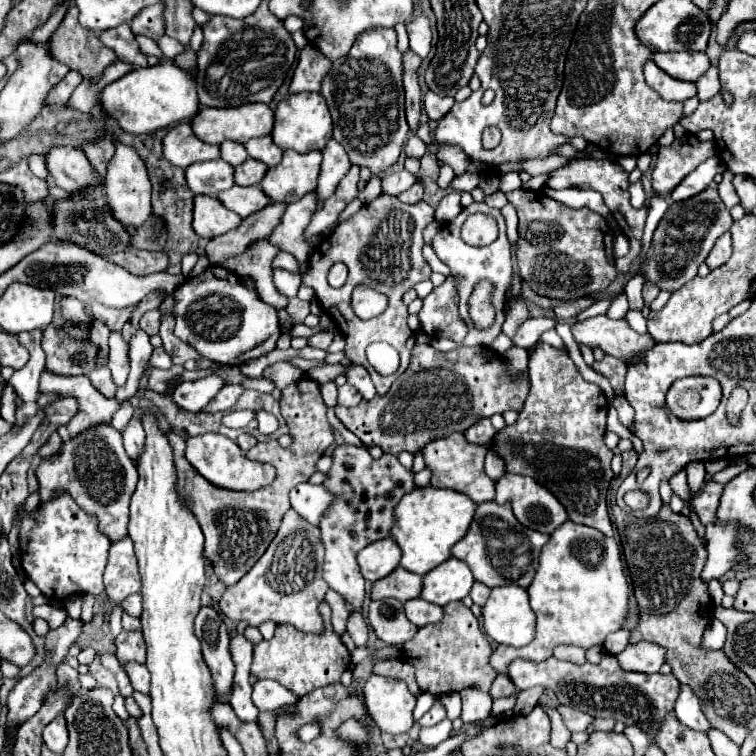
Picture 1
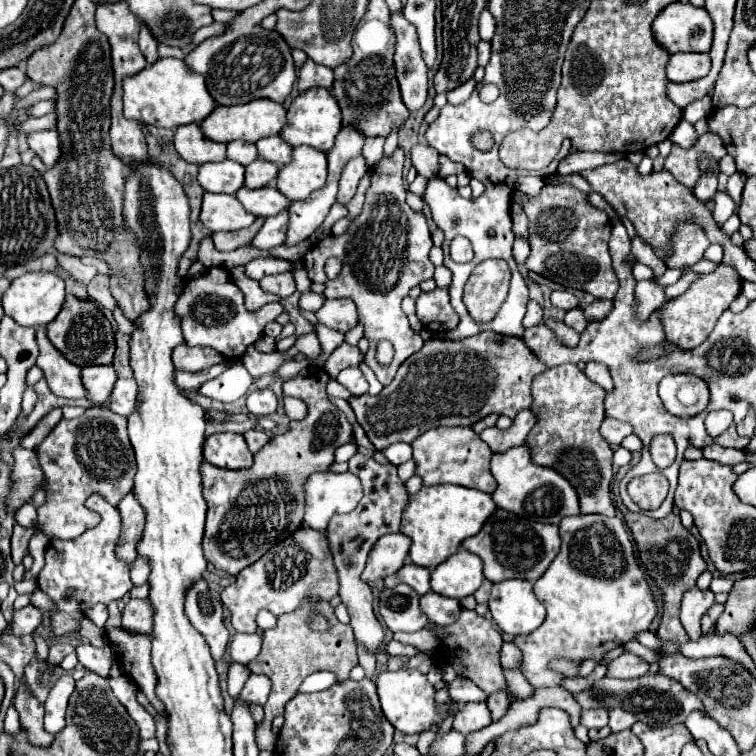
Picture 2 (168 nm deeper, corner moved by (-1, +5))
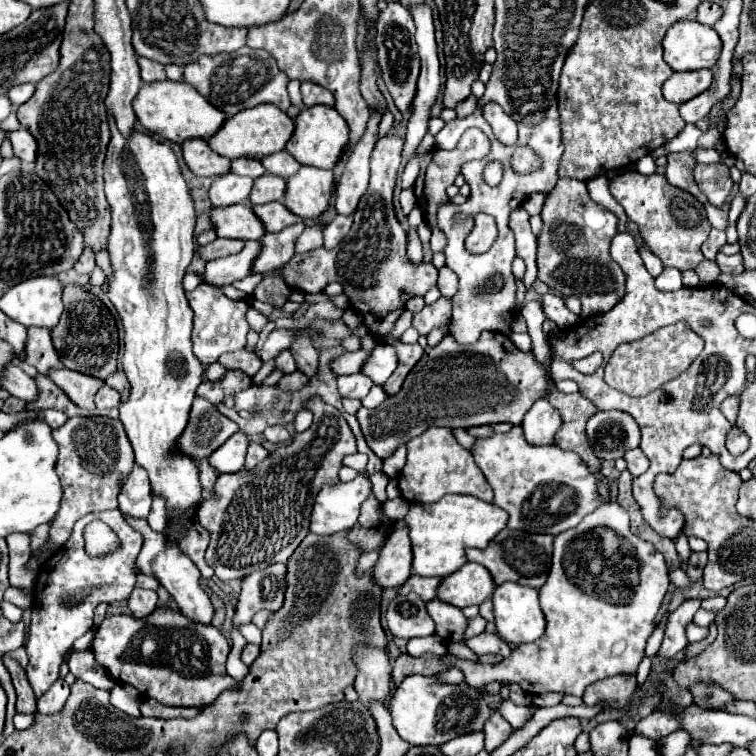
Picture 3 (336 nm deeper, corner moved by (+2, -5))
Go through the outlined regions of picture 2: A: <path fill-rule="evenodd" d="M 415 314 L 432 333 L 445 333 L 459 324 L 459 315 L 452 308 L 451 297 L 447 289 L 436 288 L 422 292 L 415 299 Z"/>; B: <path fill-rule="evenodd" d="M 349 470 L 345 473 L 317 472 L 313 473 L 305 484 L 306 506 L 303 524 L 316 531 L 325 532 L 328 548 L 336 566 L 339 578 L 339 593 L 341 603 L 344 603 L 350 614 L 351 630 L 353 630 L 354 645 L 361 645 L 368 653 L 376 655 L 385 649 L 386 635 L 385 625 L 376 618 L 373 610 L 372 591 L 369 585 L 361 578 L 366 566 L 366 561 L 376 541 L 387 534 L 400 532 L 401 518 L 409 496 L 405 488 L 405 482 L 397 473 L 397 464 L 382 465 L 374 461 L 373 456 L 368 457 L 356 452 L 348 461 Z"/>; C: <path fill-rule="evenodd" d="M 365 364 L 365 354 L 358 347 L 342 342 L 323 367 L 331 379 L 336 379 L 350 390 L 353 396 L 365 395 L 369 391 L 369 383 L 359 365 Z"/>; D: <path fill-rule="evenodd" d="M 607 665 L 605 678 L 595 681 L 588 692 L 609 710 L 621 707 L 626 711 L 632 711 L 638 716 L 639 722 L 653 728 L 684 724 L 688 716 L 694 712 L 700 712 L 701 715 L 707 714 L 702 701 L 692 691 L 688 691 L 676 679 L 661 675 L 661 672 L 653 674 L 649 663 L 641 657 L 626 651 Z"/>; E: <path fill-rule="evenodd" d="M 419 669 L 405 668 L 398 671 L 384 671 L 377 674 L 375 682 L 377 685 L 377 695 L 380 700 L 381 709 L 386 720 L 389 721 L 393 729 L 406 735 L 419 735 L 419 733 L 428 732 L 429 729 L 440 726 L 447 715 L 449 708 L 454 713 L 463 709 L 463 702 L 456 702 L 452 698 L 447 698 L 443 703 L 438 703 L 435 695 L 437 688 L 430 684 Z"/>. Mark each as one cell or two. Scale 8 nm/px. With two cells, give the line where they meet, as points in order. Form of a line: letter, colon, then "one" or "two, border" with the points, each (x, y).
A: one
B: two, border (348, 470), (360, 481), (361, 498), (350, 512), (333, 515), (325, 532)
C: two, border (358, 366), (350, 365), (342, 368), (335, 378)
D: two, border (650, 671), (632, 678), (605, 678)
E: one

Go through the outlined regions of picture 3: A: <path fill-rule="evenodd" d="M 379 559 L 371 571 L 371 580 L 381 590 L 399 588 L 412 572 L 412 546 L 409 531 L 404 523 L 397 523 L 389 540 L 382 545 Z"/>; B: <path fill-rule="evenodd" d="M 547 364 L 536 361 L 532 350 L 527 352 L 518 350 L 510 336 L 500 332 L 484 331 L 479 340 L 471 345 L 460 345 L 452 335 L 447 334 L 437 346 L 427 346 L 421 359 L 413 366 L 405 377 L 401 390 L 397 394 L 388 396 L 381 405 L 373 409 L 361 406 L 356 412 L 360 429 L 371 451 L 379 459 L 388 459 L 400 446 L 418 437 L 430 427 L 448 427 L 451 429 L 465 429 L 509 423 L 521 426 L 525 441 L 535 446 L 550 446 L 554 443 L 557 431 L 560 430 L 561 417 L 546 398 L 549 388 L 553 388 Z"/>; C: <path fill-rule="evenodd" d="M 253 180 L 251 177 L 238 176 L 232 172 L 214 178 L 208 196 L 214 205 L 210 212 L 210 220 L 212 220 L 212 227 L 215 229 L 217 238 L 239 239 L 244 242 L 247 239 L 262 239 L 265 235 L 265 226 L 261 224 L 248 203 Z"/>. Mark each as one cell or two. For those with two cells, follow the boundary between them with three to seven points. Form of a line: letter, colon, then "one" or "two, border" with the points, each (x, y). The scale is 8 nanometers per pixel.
A: one
B: two, border (545, 397), (539, 398), (526, 411), (520, 425)
C: two, border (247, 203), (241, 201), (227, 206), (214, 207)

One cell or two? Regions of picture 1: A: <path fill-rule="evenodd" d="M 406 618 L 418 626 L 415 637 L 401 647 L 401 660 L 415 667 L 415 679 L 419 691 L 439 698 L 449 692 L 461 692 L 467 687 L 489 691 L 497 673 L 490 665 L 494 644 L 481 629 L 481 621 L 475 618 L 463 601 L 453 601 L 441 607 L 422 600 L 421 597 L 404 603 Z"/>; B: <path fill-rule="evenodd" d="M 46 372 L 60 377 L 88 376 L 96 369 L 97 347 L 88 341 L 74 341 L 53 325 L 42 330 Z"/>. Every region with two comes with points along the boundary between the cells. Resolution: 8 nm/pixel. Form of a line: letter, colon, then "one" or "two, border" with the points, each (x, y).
A: two, border (442, 607), (441, 619), (418, 627)
B: one

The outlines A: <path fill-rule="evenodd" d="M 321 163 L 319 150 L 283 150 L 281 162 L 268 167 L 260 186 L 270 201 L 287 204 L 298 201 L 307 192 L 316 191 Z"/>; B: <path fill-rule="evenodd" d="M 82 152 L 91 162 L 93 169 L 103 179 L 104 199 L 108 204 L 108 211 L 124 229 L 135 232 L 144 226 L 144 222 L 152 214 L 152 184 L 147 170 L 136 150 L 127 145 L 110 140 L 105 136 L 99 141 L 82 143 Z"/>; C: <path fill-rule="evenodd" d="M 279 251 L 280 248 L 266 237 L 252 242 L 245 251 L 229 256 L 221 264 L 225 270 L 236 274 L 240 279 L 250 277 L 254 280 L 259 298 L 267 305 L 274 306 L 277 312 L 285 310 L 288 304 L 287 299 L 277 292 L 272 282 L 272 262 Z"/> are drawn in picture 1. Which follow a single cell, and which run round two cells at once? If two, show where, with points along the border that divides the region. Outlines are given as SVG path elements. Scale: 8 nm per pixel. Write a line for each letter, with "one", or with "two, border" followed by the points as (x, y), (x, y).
A: one
B: two, border (114, 142), (114, 153), (107, 164), (103, 179)
C: one

